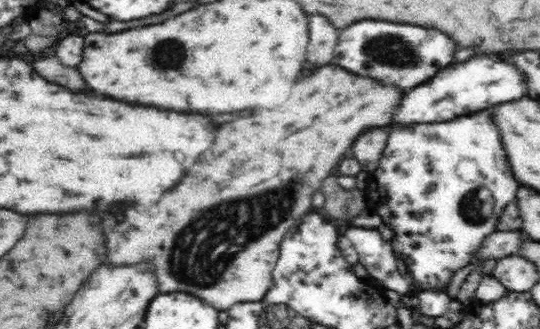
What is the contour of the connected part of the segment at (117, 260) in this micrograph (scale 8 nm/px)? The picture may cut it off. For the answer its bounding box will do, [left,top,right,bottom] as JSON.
[100,65,404,311]

